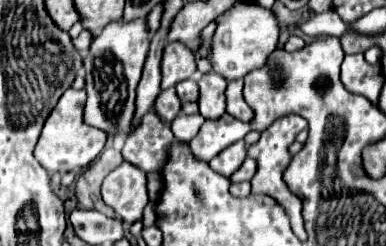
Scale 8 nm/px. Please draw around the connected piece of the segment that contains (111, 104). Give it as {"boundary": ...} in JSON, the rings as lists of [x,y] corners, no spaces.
{"boundary":[[[144,19],[136,21],[116,21],[102,29],[100,35],[92,39],[90,55],[84,61],[86,69],[86,107],[84,107],[84,123],[104,131],[106,135],[122,133],[130,135],[132,131],[132,115],[136,101],[136,87],[142,75],[144,59],[148,55],[150,33],[144,27]]]}

